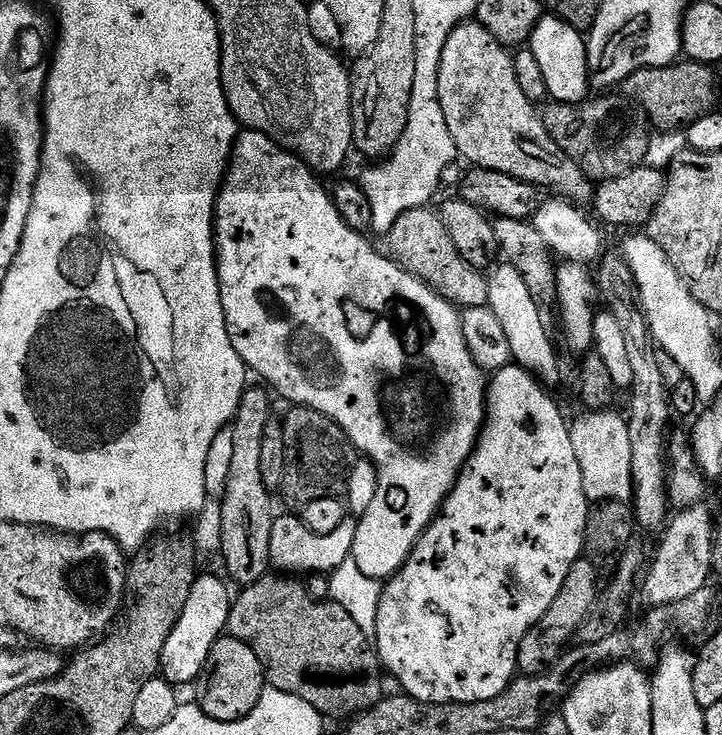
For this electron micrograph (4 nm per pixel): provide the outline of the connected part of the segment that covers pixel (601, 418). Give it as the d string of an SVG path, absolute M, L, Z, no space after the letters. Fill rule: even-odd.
M588 410L570 424L574 442L574 458L582 470L584 489L589 501L633 499L632 490L632 447L628 421L623 415L615 416L612 410Z

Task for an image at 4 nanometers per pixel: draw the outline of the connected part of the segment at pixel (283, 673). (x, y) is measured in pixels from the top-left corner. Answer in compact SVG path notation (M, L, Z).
M269 574L247 585L241 591L244 593L232 601L227 631L254 650L271 687L310 702L310 706L320 711L321 717L328 718L333 712L336 716L355 718L368 712L386 695L384 684L380 681L380 655L376 652L373 637L362 626L358 626L353 613L335 602L315 600L307 587L296 580L299 579L284 574Z

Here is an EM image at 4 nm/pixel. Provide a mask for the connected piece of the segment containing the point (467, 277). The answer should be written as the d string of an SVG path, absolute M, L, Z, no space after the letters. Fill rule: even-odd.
M435 207L406 210L406 214L402 214L402 218L398 218L398 222L394 222L394 226L386 233L386 240L388 259L426 281L443 300L455 304L460 310L488 306L490 286L487 275L481 269L470 266L470 262L458 254L458 246L454 246L454 238L446 234L446 226L442 226L442 218Z

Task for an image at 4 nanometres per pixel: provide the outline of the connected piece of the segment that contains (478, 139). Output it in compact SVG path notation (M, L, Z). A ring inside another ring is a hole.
M478 22L459 24L446 38L446 50L442 50L442 66L438 66L438 100L442 102L442 114L446 114L446 126L450 126L450 136L454 138L457 153L469 160L469 165L498 170L514 178L534 184L541 189L553 188L553 193L577 205L589 203L594 192L594 184L583 170L550 138L544 125L543 115L537 105L518 87L514 74L513 53L490 34Z

